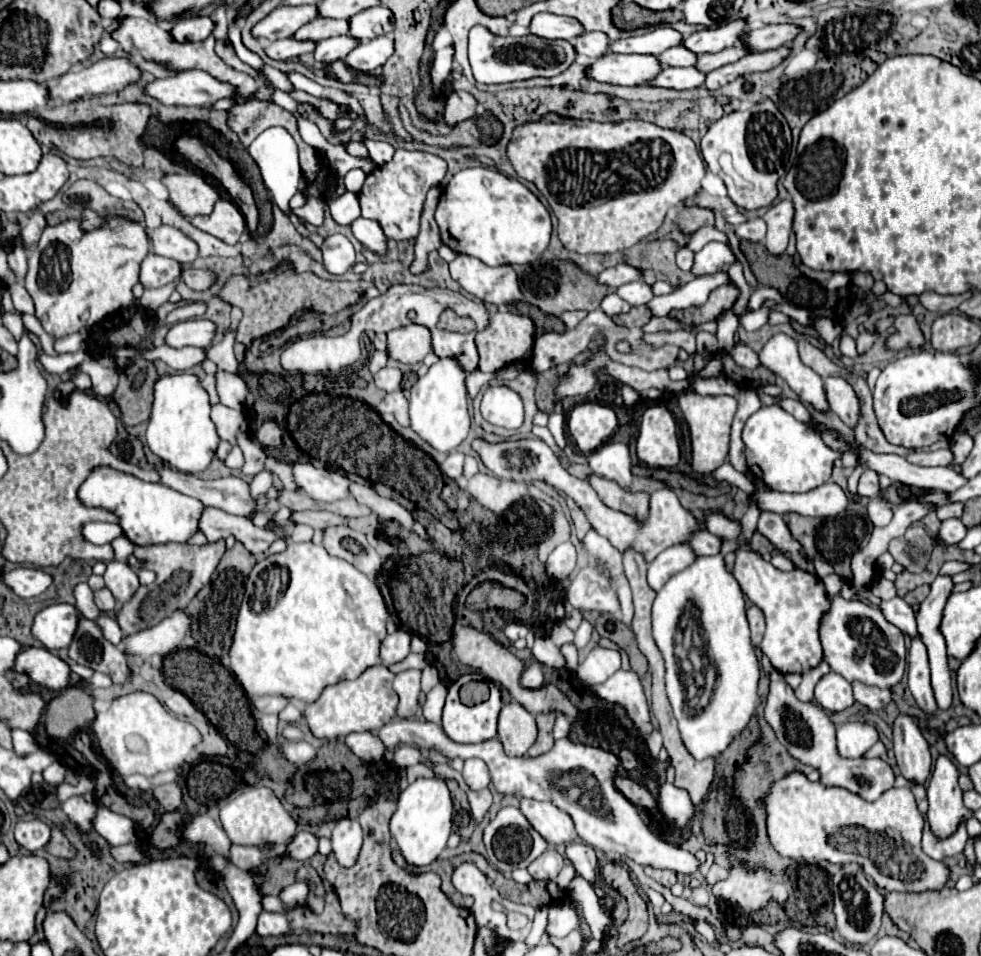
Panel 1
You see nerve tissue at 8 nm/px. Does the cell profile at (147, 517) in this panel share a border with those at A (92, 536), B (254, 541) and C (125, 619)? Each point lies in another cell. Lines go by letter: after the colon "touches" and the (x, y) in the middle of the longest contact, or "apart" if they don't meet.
A: touches (119, 527)
B: touches (199, 518)
C: touches (161, 543)

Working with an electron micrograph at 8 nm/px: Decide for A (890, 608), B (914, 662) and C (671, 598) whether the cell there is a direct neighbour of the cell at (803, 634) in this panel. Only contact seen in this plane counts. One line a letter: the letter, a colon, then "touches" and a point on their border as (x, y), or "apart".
A: apart
B: apart
C: touches (737, 583)

